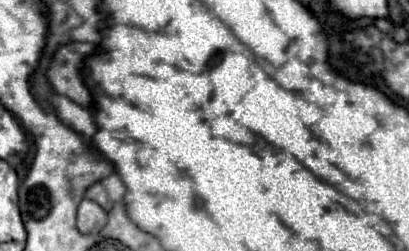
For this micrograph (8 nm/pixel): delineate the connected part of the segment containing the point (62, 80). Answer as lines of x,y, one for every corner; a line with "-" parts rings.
68,42
56,50
46,72
46,78
56,94
68,96
84,108
92,106
92,96
82,82
80,70
84,66
84,56
92,54
94,50
96,46
90,42

